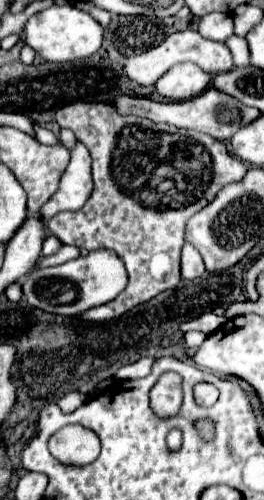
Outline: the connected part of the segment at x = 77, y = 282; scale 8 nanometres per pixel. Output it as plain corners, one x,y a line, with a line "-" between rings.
100,249
90,251
86,257
76,257
58,267
34,269
22,283
22,291
30,307
60,315
80,315
118,297
126,289
126,283
128,273
124,269
124,263
110,249

